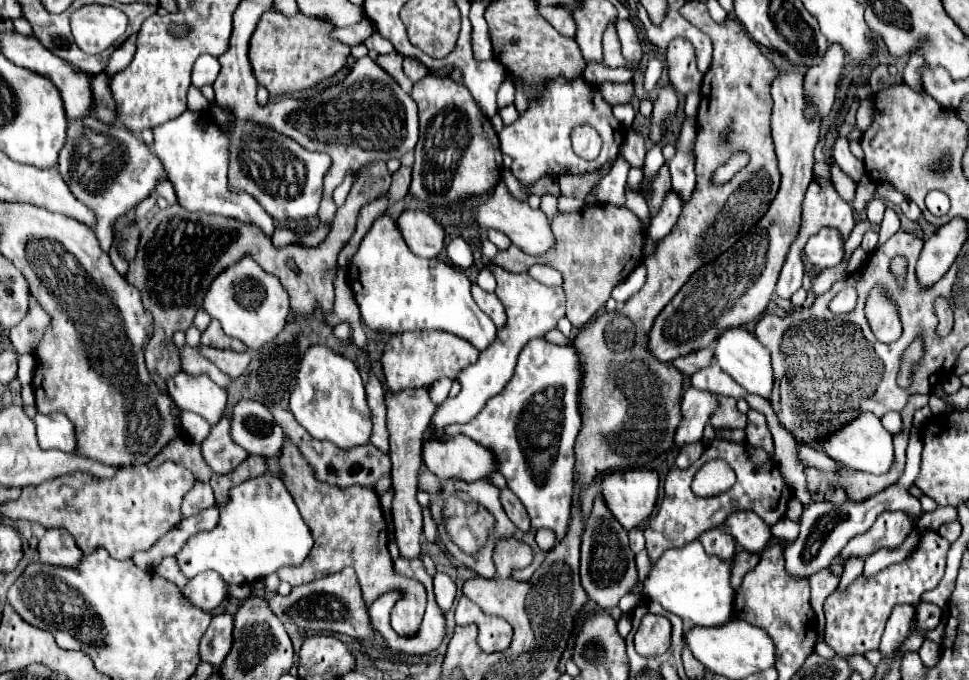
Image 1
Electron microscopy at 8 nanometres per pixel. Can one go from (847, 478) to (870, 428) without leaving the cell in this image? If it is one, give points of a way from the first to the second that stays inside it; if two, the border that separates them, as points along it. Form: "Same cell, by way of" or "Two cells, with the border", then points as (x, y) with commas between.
Two cells, with the border (841, 466), (874, 475), (888, 472), (894, 460), (893, 434)

